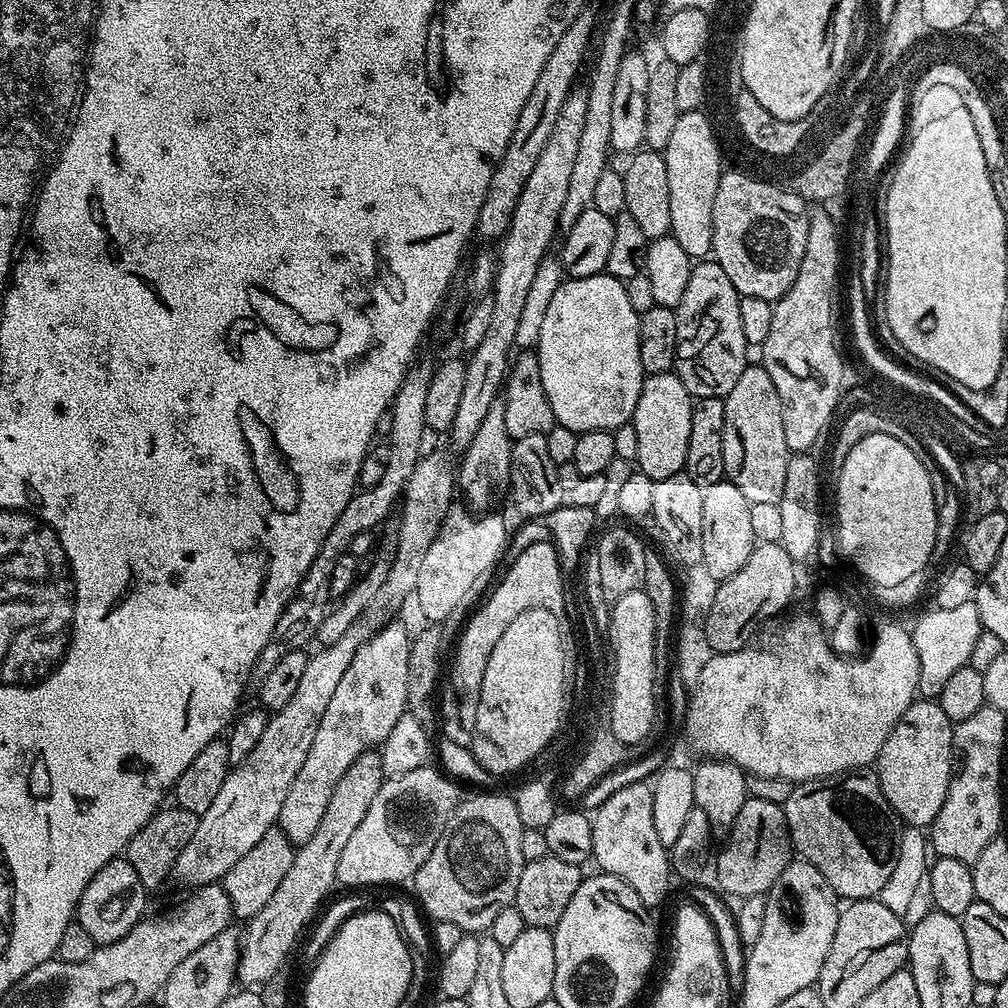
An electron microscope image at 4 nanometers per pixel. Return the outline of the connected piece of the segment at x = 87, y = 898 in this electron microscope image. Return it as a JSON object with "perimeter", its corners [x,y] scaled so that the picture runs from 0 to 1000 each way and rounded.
{"perimeter":[[[116,851],[105,855],[93,871],[89,871],[89,879],[81,883],[81,891],[75,897],[74,916],[89,927],[96,938],[112,937],[121,932],[134,917],[144,912],[143,889],[145,883],[141,875],[137,875],[137,867],[133,867],[133,859],[125,851]]]}

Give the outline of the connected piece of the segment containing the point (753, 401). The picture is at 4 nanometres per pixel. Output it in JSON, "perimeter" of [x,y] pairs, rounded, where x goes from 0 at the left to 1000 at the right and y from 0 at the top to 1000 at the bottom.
{"perimeter":[[[743,363],[736,367],[728,387],[717,394],[720,407],[720,423],[716,431],[716,454],[718,470],[746,500],[768,498],[776,494],[776,482],[780,482],[780,458],[784,451],[780,442],[780,427],[776,427],[776,399],[768,378],[757,363]]]}

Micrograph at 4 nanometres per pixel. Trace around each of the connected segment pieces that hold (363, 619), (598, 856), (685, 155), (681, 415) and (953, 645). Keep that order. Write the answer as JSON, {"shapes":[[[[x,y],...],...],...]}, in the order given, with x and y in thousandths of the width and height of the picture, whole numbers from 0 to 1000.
{"shapes":[[[[427,448],[418,451],[411,462],[411,470],[407,470],[401,483],[399,499],[395,504],[397,521],[391,525],[393,549],[387,562],[387,569],[383,569],[383,577],[379,577],[375,589],[371,589],[371,595],[359,605],[351,621],[347,621],[347,625],[343,625],[343,629],[339,629],[335,637],[307,650],[304,666],[296,676],[291,691],[280,704],[267,711],[264,724],[260,726],[259,735],[252,740],[251,747],[243,756],[233,759],[227,765],[224,776],[220,776],[220,784],[216,784],[212,797],[208,799],[208,804],[196,811],[192,831],[185,835],[181,847],[177,847],[171,861],[174,872],[179,872],[183,877],[190,877],[189,879],[221,874],[228,859],[232,859],[236,851],[240,851],[249,840],[254,839],[264,823],[273,820],[288,778],[304,753],[304,747],[339,669],[343,669],[344,662],[357,642],[376,623],[386,618],[392,612],[389,610],[404,595],[406,598],[407,592],[412,588],[419,557],[422,556],[427,538],[431,538],[444,505],[449,503],[448,488],[450,492],[450,485],[454,480],[443,450]]],[[[638,776],[617,781],[606,788],[595,802],[586,807],[589,823],[587,853],[596,866],[613,871],[633,887],[645,903],[663,889],[663,876],[669,873],[664,842],[649,823],[649,792],[646,777]]],[[[676,110],[665,141],[657,149],[661,161],[661,177],[665,181],[665,224],[666,234],[688,256],[698,256],[706,249],[708,236],[708,200],[710,175],[712,173],[712,153],[710,143],[706,143],[706,130],[696,110]]],[[[670,368],[640,372],[639,382],[633,391],[633,403],[629,407],[626,421],[633,431],[633,450],[629,460],[641,474],[653,477],[679,468],[681,442],[685,442],[685,415],[688,394],[672,375]]],[[[967,595],[957,597],[946,605],[935,605],[926,602],[903,626],[907,645],[911,647],[911,673],[913,674],[912,689],[917,692],[931,692],[935,688],[935,681],[948,668],[960,662],[960,654],[966,646],[966,637],[970,637],[972,628],[976,626],[976,618],[970,609]]]]}

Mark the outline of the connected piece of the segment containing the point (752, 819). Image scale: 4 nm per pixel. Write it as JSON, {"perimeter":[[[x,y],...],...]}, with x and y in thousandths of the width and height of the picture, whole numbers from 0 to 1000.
{"perimeter":[[[744,792],[739,796],[722,822],[720,832],[718,842],[708,849],[710,873],[715,886],[723,885],[729,891],[761,887],[788,849],[777,801],[768,796],[756,796],[756,792]]]}

